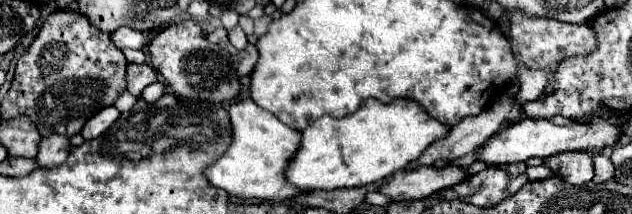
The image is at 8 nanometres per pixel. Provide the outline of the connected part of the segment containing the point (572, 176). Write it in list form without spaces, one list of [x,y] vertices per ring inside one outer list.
[[[588,152],[556,154],[552,158],[546,158],[544,166],[548,166],[556,178],[560,178],[572,186],[580,186],[584,182],[590,182],[594,176],[592,154],[588,154]]]

